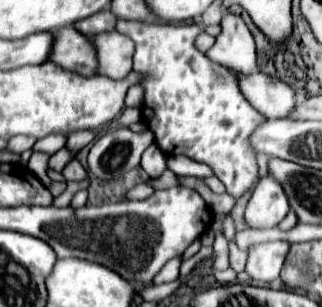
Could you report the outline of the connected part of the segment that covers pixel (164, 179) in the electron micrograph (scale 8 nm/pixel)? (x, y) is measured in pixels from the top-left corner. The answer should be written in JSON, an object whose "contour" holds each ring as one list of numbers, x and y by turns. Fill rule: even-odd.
{"contour":[[164,171,158,179,150,179,148,181,154,189,170,189,170,187,178,187,180,185,180,181,178,181,178,175,174,175,172,171]]}

